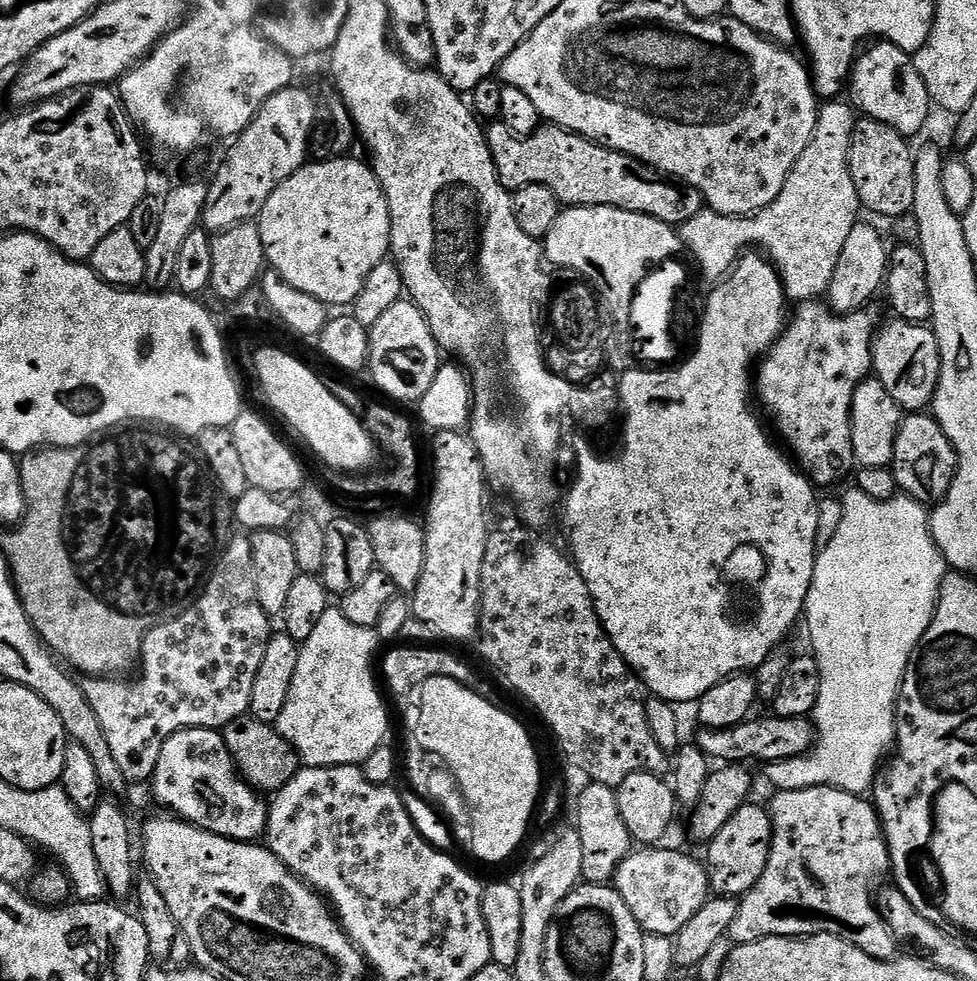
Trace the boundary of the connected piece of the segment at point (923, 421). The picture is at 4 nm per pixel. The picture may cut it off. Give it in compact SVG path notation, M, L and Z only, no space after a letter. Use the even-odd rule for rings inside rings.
M908 414L901 419L890 467L896 479L897 489L903 495L910 496L925 506L935 505L944 499L956 476L956 451L935 416Z

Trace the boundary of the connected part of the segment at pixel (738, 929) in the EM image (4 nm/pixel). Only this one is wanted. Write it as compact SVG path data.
M818 787L807 788L806 790L790 790L789 792L777 791L775 795L772 804L770 803L772 813L772 853L766 862L766 870L762 874L762 878L758 878L756 885L739 901L740 909L736 915L736 920L730 922L727 938L732 941L733 945L738 945L758 942L762 938L770 938L771 936L841 936L846 942L858 946L858 950L870 954L870 958L875 960L897 959L898 952L896 952L896 948L898 949L898 942L893 938L892 932L881 918L874 899L874 893L881 883L879 880L884 875L887 877L890 872L888 841L884 839L884 825L881 824L880 816L876 813L875 803L863 795L838 790L837 788Z

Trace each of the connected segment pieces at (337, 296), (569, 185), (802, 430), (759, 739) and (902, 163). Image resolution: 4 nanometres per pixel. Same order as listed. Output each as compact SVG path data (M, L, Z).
M324 160L321 164L305 163L293 176L286 178L266 198L258 217L264 259L294 290L310 294L329 306L355 305L374 266L385 263L392 242L392 219L388 196L376 173L360 160Z
M541 126L532 135L519 138L513 138L507 131L500 130L497 136L491 137L490 143L496 173L509 190L537 184L554 190L564 206L617 208L658 218L658 222L673 226L690 222L694 214L706 208L702 194L698 194L694 186L673 180L649 164L604 148L564 128Z
M800 302L795 308L796 313L793 316L791 313L784 331L764 353L755 369L754 396L758 404L760 399L761 406L768 411L774 432L776 427L775 435L794 457L800 471L813 485L821 486L832 484L842 479L848 471L853 471L856 455L852 445L852 399L860 383L869 379L873 371L872 346L878 323L875 314L869 310L841 314L824 302Z
M767 714L761 720L749 718L733 728L701 727L700 733L694 736L694 742L716 762L748 762L744 760L789 760L795 756L805 756L816 743L816 725L811 719L782 718L775 714Z
M861 119L856 126L848 165L858 190L858 198L865 209L880 216L895 218L911 213L914 206L916 156L909 141L898 130L877 120Z

